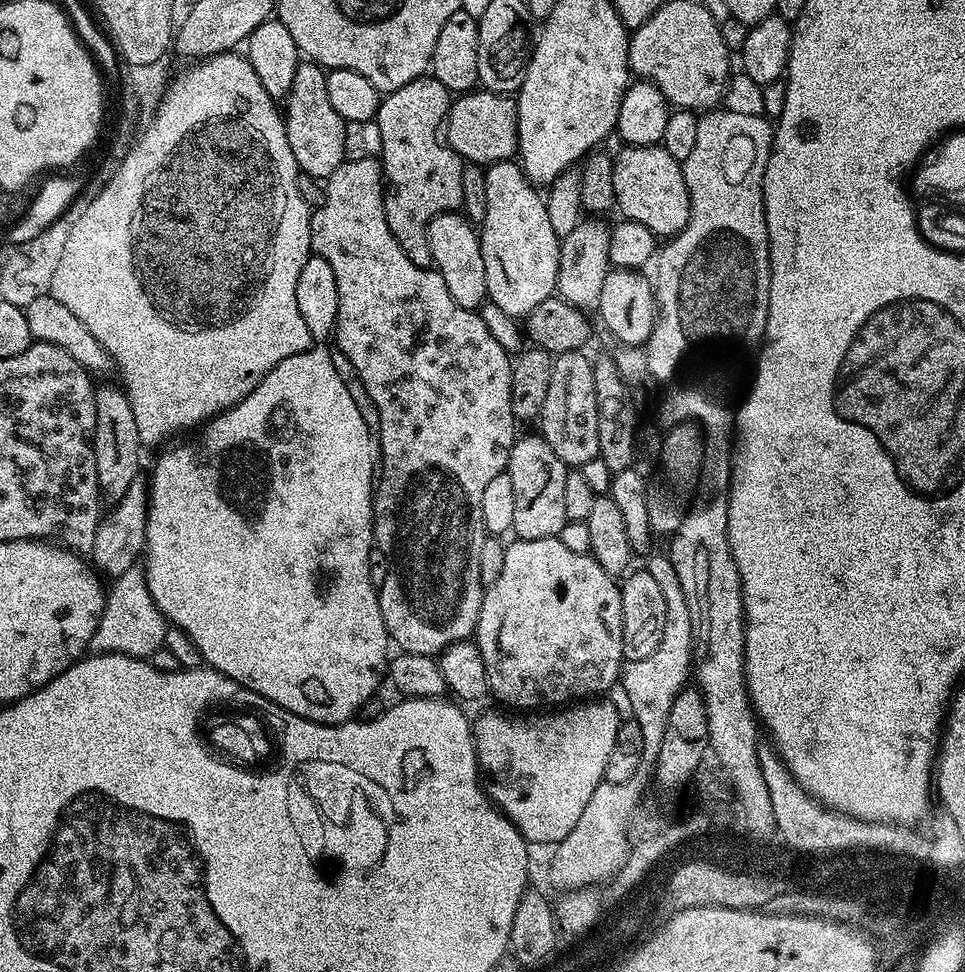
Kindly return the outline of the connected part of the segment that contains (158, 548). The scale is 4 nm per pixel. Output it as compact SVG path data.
M313 346L294 354L290 358L286 358L282 362L278 362L278 366L274 366L274 370L270 370L270 374L266 374L266 378L262 378L262 382L258 382L258 386L254 386L254 390L250 390L250 394L246 394L246 398L242 398L242 402L238 402L234 407L228 408L224 412L219 412L217 416L212 417L199 429L200 437L197 438L196 444L176 444L173 448L168 448L156 460L156 469L150 477L150 487L148 489L148 525L145 532L146 560L148 564L143 565L144 577L148 579L148 589L150 590L150 598L154 598L154 602L158 606L158 610L163 614L164 619L169 625L181 628L186 634L190 634L190 638L198 646L198 650L202 654L204 664L210 668L217 668L223 676L229 676L234 682L241 684L243 688L248 688L251 692L258 693L262 698L266 698L270 702L274 702L278 706L282 706L287 712L292 712L296 716L301 716L307 720L313 720L319 724L345 724L347 720L353 719L357 715L356 712L372 695L376 692L376 687L380 684L380 679L383 681L386 676L386 669L390 663L390 637L388 631L384 629L384 619L380 616L380 598L378 589L371 585L370 582L370 566L367 562L367 556L374 546L374 529L372 527L372 501L374 499L374 432L368 429L368 424L364 421L364 416L360 413L360 408L356 405L356 400L352 397L352 392L348 389L348 384L344 381L342 373L336 369L336 364L328 354L324 354L319 346Z

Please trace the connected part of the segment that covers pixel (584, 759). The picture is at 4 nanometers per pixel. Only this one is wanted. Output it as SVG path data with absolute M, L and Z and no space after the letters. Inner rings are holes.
M592 698L563 710L552 710L549 716L517 714L496 708L474 720L476 763L486 785L488 799L524 835L529 845L555 846L566 838L566 834L570 834L570 830L574 830L578 818L582 818L582 810L586 810L586 802L590 802L594 790L598 790L599 784L609 775L608 763L616 752L616 739L622 727L618 710L607 698Z

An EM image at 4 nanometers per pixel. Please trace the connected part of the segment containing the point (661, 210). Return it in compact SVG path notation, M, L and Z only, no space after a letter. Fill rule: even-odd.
M630 144L621 147L620 153L615 153L612 165L614 166L614 194L615 207L620 208L619 215L626 220L642 222L646 230L650 230L658 238L671 238L677 236L686 226L690 218L690 194L686 190L686 178L681 161L670 158L662 146L647 144L638 146Z

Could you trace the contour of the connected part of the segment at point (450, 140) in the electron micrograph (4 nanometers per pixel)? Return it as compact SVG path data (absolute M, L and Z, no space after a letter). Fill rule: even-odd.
M473 90L451 101L442 136L461 160L487 166L513 159L518 152L516 139L516 102L511 95L487 90Z

